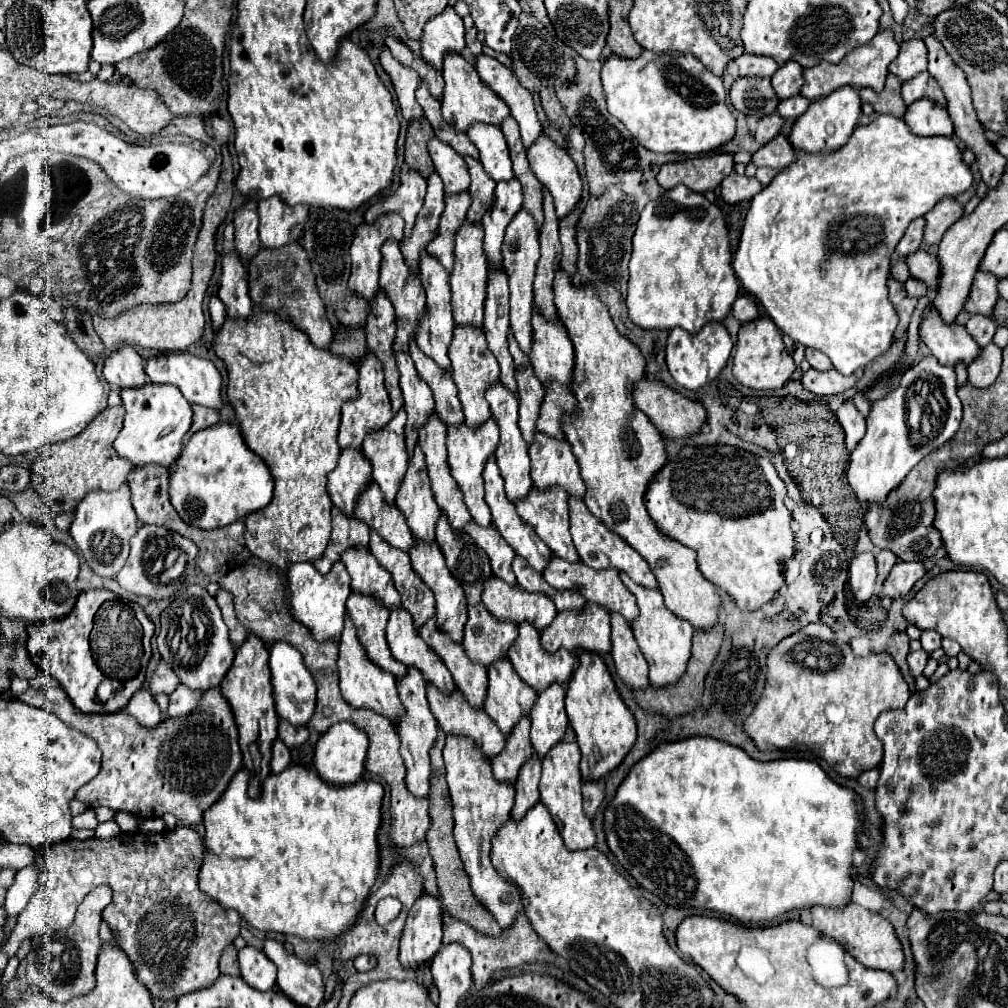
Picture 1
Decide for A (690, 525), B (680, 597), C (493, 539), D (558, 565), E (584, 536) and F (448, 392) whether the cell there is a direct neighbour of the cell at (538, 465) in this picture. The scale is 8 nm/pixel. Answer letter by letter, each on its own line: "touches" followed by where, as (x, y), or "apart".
A: apart
B: touches (579, 468)
C: apart
D: apart
E: touches (577, 499)
F: apart

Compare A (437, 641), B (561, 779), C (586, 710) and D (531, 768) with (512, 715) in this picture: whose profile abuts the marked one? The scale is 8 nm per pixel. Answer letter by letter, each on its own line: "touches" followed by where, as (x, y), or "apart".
A: touches (487, 687)
B: apart
C: apart
D: apart

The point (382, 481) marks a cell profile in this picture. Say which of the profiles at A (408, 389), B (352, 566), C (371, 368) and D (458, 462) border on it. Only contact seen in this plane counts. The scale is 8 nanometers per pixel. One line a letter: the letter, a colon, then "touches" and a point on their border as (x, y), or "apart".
A: touches (404, 432)
B: apart
C: touches (375, 431)
D: apart

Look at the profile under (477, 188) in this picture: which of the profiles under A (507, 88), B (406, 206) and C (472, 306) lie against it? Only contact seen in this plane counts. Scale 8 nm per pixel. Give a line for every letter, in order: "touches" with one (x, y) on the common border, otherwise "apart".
A: apart
B: apart
C: touches (473, 222)

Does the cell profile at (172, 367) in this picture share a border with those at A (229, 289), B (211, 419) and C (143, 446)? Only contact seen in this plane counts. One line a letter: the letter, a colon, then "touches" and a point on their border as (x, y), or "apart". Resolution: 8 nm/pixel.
A: apart
B: touches (205, 406)
C: touches (173, 386)

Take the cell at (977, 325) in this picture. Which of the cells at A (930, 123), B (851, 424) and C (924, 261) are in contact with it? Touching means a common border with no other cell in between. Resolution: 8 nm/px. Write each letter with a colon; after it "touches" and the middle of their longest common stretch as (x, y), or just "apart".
A: apart
B: apart
C: apart

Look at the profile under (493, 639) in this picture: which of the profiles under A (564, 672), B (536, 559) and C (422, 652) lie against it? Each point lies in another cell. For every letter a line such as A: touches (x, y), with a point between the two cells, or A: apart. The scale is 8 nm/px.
A: touches (513, 641)
B: apart
C: apart

